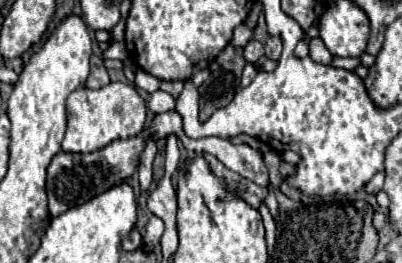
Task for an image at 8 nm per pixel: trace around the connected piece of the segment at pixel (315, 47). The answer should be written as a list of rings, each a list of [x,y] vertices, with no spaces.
[[[310,39],[310,59],[322,65],[330,65],[332,63],[332,53],[326,49],[326,45],[322,43],[322,39]]]

